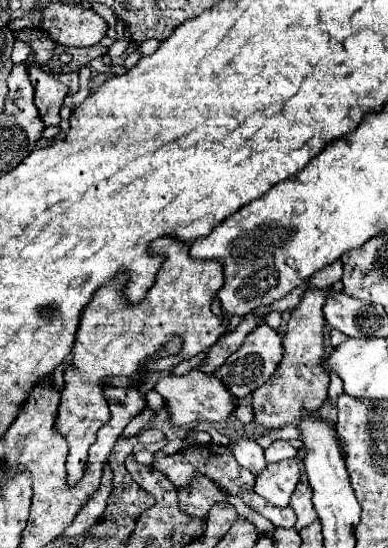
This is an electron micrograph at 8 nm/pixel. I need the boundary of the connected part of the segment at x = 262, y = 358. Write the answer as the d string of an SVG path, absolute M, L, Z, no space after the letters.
M260 325L246 337L240 349L224 361L224 365L218 369L218 377L236 399L246 399L250 397L250 393L254 393L258 387L262 387L272 377L276 365L282 359L282 353L284 353L282 337L272 327Z

